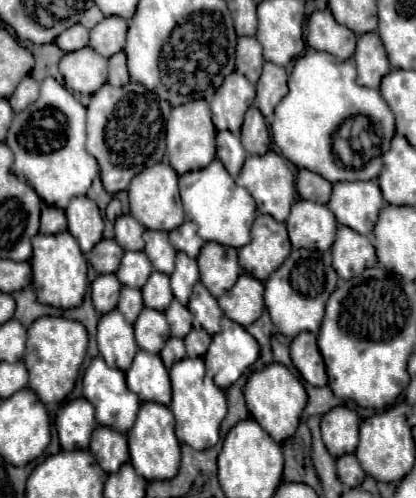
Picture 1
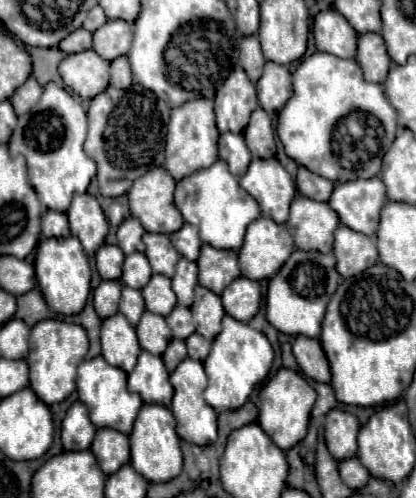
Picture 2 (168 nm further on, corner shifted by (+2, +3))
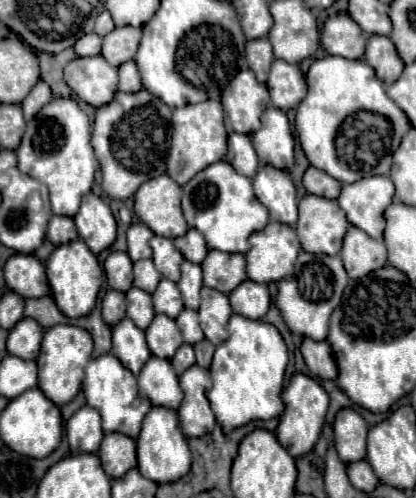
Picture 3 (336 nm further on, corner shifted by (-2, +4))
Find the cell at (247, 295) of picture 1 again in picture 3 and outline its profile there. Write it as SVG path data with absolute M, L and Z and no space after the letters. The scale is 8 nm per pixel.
M246 279L230 293L230 305L238 315L248 319L262 319L270 309L268 287Z

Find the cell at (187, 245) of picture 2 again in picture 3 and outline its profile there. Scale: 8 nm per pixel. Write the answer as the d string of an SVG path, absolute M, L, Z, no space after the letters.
M190 229L186 235L176 237L174 239L174 245L178 245L178 251L184 255L184 259L194 261L198 265L204 261L206 253L208 253L206 241L204 241L202 233L198 233L196 229Z

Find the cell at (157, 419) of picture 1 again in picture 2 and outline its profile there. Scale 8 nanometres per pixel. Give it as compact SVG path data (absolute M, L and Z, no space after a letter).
M144 404L138 412L138 418L134 422L134 430L130 434L130 464L138 474L142 474L148 482L168 482L170 478L176 478L182 470L182 450L180 450L180 438L176 434L176 420L168 406L158 404Z

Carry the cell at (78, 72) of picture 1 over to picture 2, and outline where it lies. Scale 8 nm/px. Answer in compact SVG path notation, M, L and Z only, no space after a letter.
M94 50L68 54L58 66L64 84L72 88L72 92L76 92L80 98L88 100L106 90L108 68L110 62L106 62Z

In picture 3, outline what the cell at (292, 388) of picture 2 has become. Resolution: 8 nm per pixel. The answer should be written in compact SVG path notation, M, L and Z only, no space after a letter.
M296 373L292 377L292 381L288 383L288 387L284 389L282 393L282 399L286 403L286 411L284 415L280 417L280 423L278 423L278 429L276 429L276 437L280 441L280 445L294 457L302 457L306 455L308 451L312 451L312 447L316 445L320 433L322 433L322 427L324 427L324 419L326 419L326 411L328 411L328 403L330 403L330 397L328 393L324 391L322 385L318 385L314 379L302 375L302 373Z

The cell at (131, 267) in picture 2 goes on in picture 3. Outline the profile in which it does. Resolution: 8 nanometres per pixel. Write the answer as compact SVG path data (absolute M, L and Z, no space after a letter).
M142 259L134 263L134 287L140 287L148 293L154 293L154 289L158 287L158 281L162 279L162 275L156 271L154 263L150 259Z

